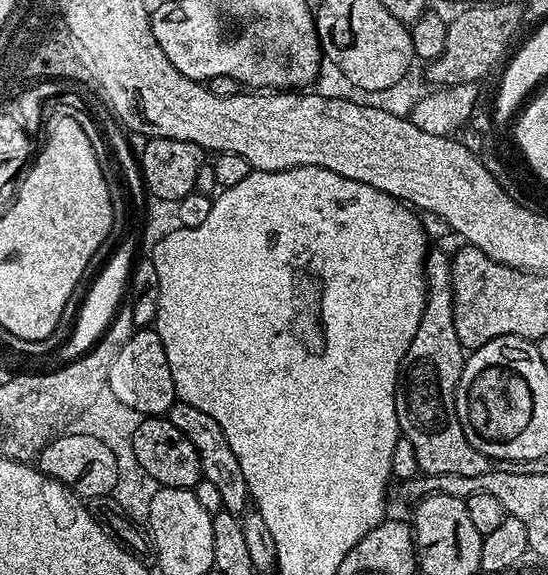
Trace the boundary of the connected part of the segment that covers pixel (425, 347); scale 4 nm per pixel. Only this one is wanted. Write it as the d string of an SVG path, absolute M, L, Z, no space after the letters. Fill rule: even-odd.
M431 249L426 256L426 303L424 316L420 316L420 328L408 344L408 352L398 372L398 387L394 393L396 416L401 437L416 448L416 460L422 474L459 474L460 476L480 476L492 469L491 459L486 458L464 436L456 412L456 392L462 369L468 357L467 351L460 344L454 327L454 293L452 292L452 272L450 271L451 255L442 250Z

